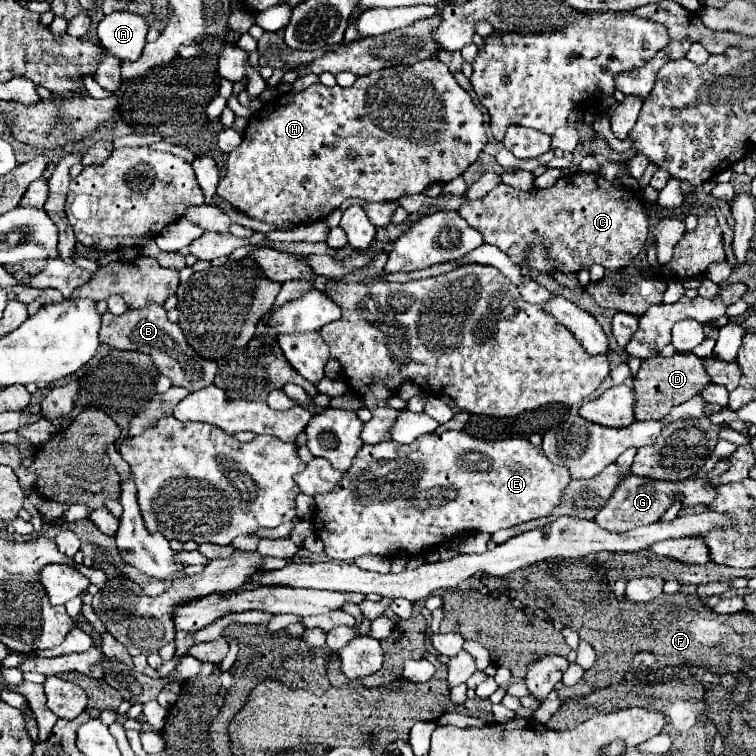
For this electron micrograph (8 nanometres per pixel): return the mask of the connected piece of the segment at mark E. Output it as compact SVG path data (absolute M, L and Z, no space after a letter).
M443 432L439 434L425 434L421 438L417 438L411 444L397 444L397 442L381 442L375 446L363 446L361 448L361 456L355 460L355 466L351 466L351 470L343 476L343 480L327 494L317 494L315 496L315 518L313 518L313 526L317 536L323 542L323 552L327 558L335 560L335 562L347 562L347 560L355 560L357 556L367 556L367 554L379 554L379 556L411 556L411 554L421 554L427 552L427 548L435 548L441 546L445 542L449 542L451 538L459 536L459 534L467 534L467 532L487 532L487 534L495 534L501 528L511 528L515 524L521 522L529 522L541 516L549 516L551 510L559 504L561 500L561 490L569 484L571 476L567 466L557 466L553 462L549 462L543 454L543 450L535 448L527 438L509 438L509 440L497 440L497 442L487 442L487 440L479 440L473 438L465 432Z

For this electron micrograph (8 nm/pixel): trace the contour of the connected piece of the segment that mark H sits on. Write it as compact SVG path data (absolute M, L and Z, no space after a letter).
M427 58L417 64L409 64L409 66L401 64L401 66L383 68L379 72L371 72L369 76L357 78L357 82L351 88L341 88L341 86L329 88L323 84L313 84L303 92L287 92L287 94L275 98L273 102L269 102L269 106L265 104L261 108L261 118L249 118L249 124L243 132L243 142L239 144L239 148L235 148L229 154L227 172L221 176L219 184L217 184L217 194L255 220L261 220L261 222L267 222L273 226L299 226L299 224L317 222L317 220L329 216L333 210L337 210L341 206L343 200L353 198L353 196L363 198L367 202L395 202L407 194L421 194L431 184L449 182L449 180L461 176L477 160L477 156L485 144L487 144L487 136L485 136L485 128L483 128L483 116L477 110L477 106L473 104L471 96L455 82L453 74L447 70L447 66L441 60Z

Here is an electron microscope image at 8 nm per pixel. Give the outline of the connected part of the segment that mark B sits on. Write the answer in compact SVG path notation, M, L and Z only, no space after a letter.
M151 304L141 310L127 310L121 316L113 316L113 314L105 312L99 340L117 350L137 350L137 352L149 354L153 358L153 364L159 374L167 376L173 386L187 388L189 392L211 386L213 378L217 374L217 364L213 360L209 362L209 360L197 356L191 350L181 328L167 320L167 312L159 304Z

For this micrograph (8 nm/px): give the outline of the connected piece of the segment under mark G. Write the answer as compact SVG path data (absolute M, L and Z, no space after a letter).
M729 456L721 458L705 476L699 478L687 478L681 482L663 482L663 480L653 480L653 478L645 478L645 476L635 476L631 474L629 478L623 478L617 486L617 490L613 492L613 498L599 510L597 514L597 522L601 528L609 530L609 532L629 532L637 526L645 526L645 524L653 524L661 518L661 514L675 502L681 500L683 508L691 508L691 506L699 506L699 504L709 504L715 498L713 488L709 488L709 482L717 476L721 476L723 472L729 470Z

